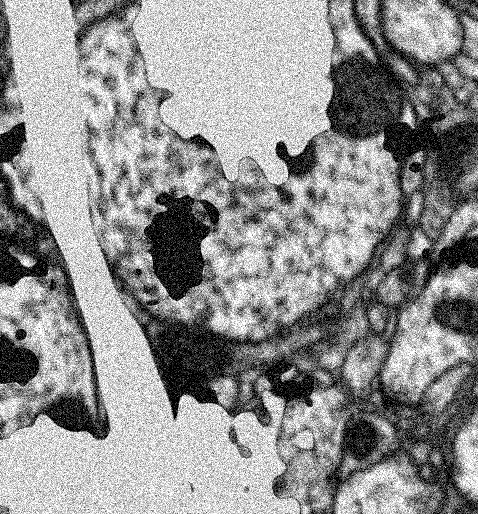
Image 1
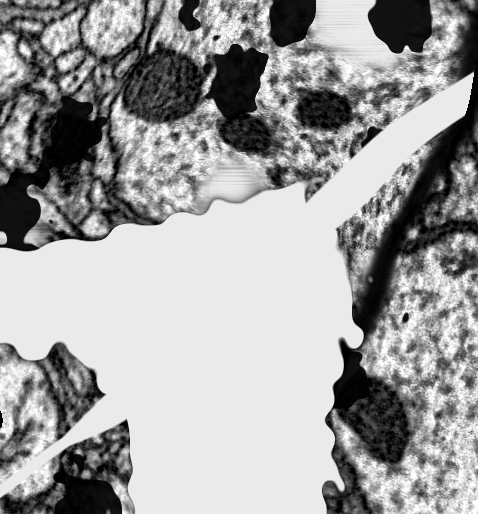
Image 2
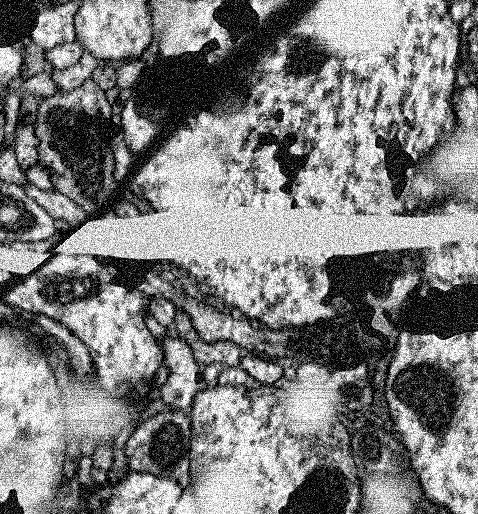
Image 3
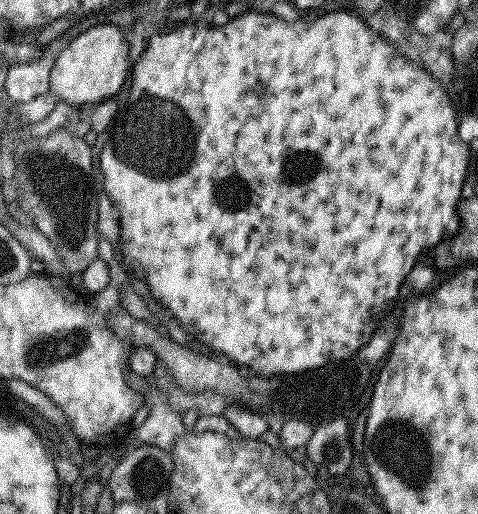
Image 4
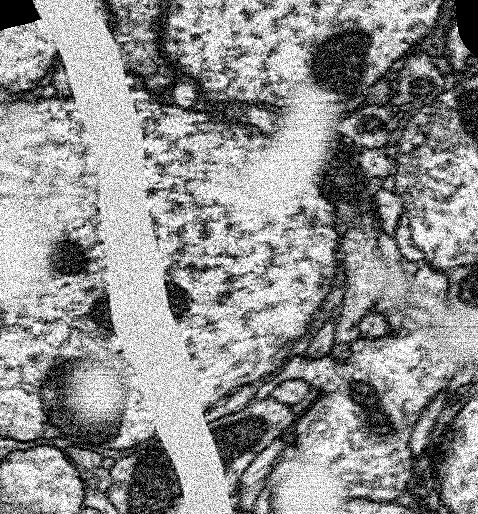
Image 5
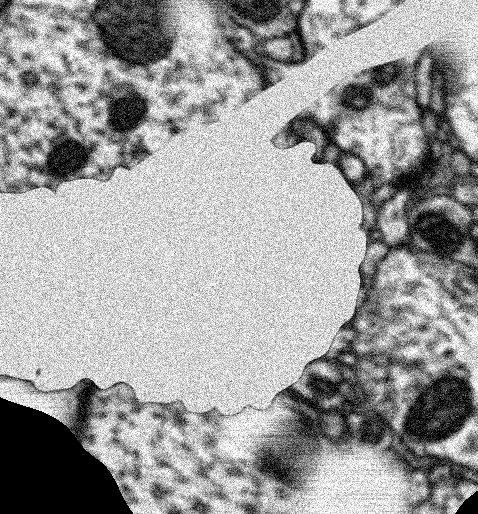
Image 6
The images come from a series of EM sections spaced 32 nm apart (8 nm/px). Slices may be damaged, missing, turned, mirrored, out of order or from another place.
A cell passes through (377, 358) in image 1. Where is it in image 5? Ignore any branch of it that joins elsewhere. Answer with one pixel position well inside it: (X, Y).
(428, 291)

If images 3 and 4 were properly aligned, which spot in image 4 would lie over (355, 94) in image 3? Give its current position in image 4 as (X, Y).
(352, 203)

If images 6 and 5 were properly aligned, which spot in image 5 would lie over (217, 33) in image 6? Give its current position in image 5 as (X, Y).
(214, 399)

